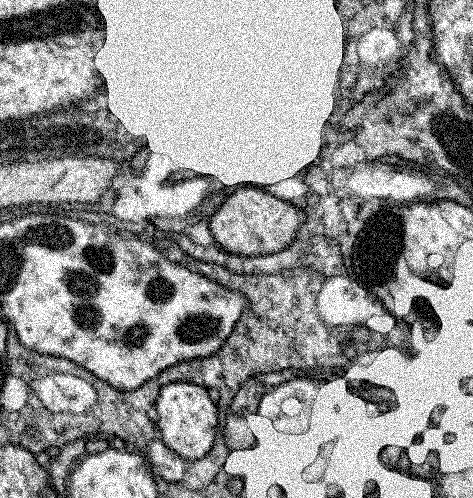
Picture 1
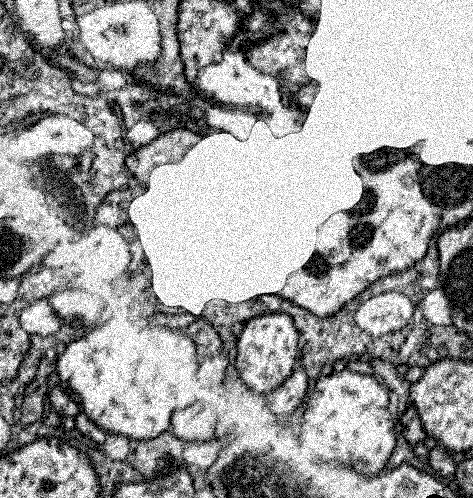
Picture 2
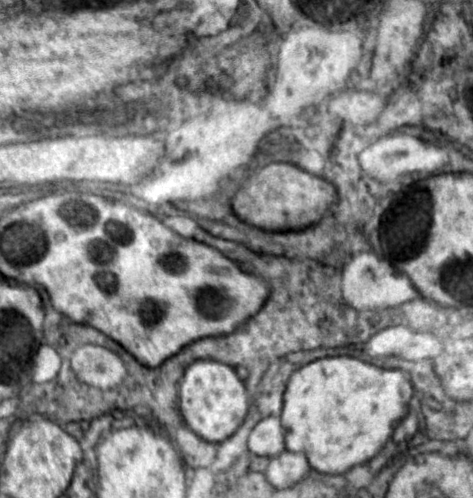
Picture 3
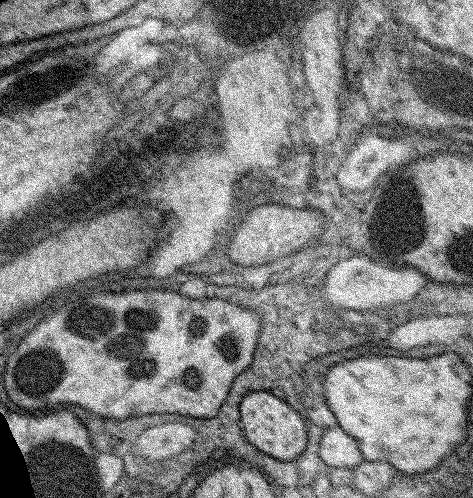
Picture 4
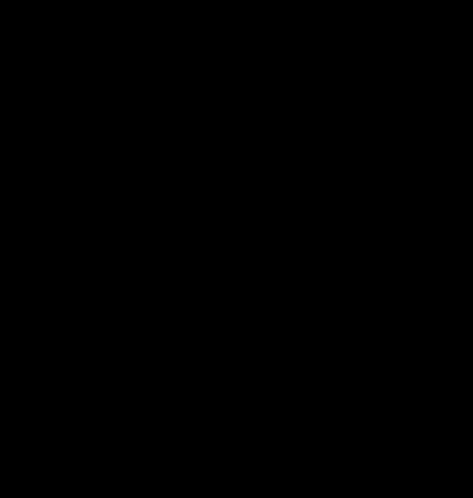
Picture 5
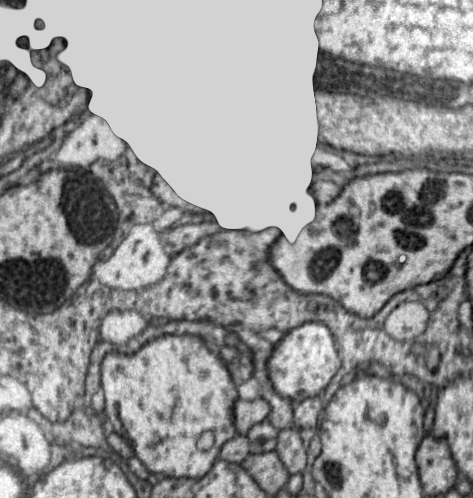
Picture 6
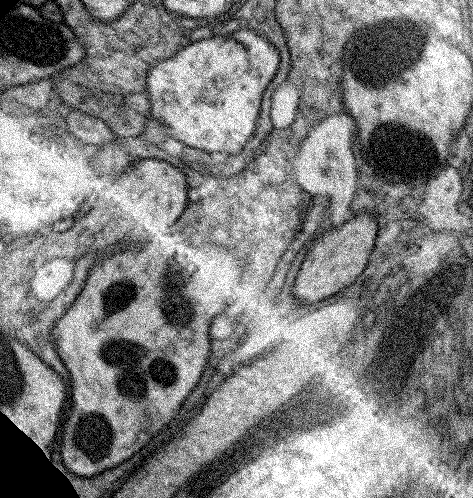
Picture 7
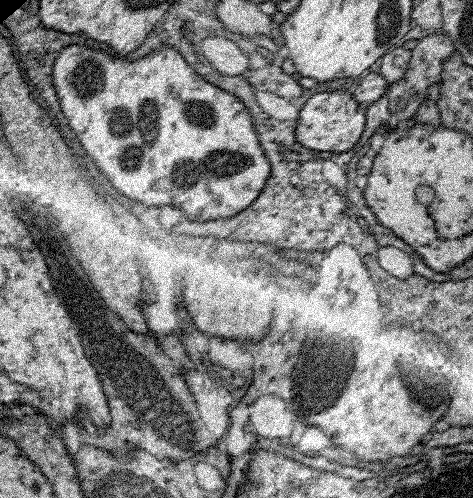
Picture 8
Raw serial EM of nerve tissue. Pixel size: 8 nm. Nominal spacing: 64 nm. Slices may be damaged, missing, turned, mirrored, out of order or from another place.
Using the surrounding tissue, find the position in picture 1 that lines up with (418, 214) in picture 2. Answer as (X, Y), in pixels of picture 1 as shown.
(23, 299)

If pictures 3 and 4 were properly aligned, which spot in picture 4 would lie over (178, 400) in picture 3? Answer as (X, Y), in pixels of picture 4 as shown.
(244, 433)

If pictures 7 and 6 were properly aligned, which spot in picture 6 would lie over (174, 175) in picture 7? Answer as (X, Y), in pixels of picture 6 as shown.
(273, 365)

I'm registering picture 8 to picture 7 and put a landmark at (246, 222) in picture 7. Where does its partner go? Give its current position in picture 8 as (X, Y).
(297, 201)

